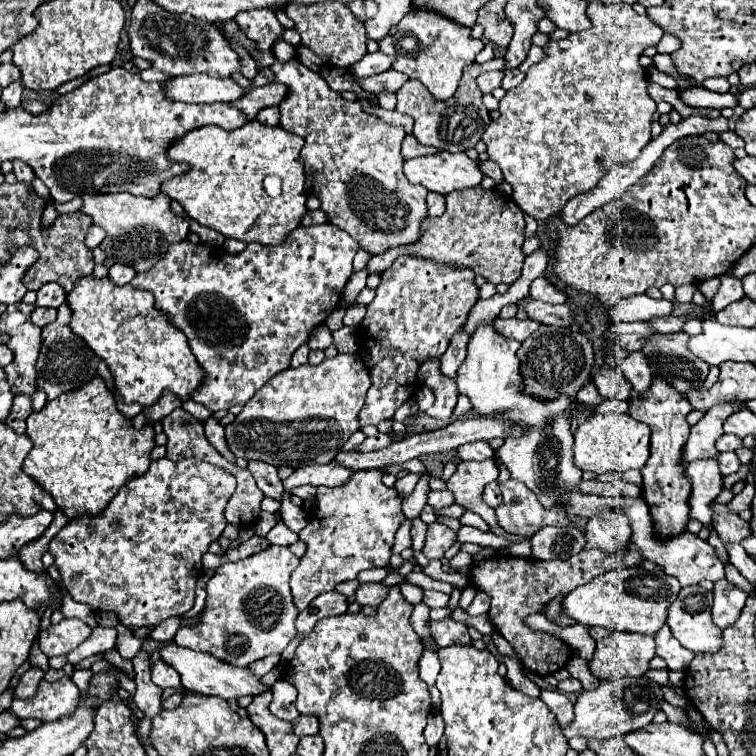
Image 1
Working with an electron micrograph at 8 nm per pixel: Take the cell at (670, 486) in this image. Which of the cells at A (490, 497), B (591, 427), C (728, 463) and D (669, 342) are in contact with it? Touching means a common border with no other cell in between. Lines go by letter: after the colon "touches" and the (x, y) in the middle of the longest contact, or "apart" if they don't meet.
A: apart
B: touches (647, 425)
C: apart
D: touches (669, 384)

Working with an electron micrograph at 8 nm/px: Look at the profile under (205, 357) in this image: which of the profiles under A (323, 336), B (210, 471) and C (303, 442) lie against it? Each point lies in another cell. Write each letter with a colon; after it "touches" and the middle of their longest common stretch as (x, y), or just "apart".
A: touches (312, 330)
B: apart
C: touches (265, 384)

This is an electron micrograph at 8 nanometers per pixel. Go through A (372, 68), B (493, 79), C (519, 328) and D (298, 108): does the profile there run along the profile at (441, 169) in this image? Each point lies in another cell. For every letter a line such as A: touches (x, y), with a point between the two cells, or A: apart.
A: apart
B: apart
C: apart
D: touches (410, 181)

